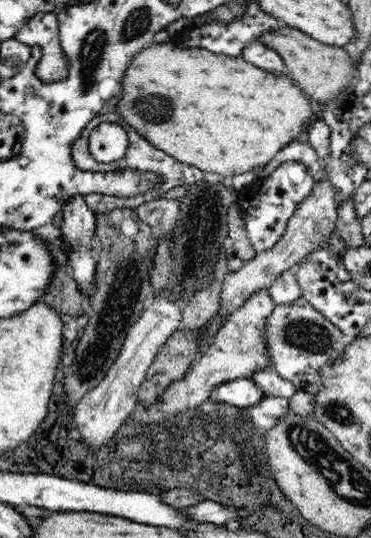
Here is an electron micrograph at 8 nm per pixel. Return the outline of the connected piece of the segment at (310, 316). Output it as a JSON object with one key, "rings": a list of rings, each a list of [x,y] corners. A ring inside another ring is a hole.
{"rings":[[[304,297],[290,304],[276,305],[265,322],[265,347],[270,368],[289,380],[298,391],[312,395],[322,388],[320,368],[340,357],[346,342],[342,331],[315,310]]]}

